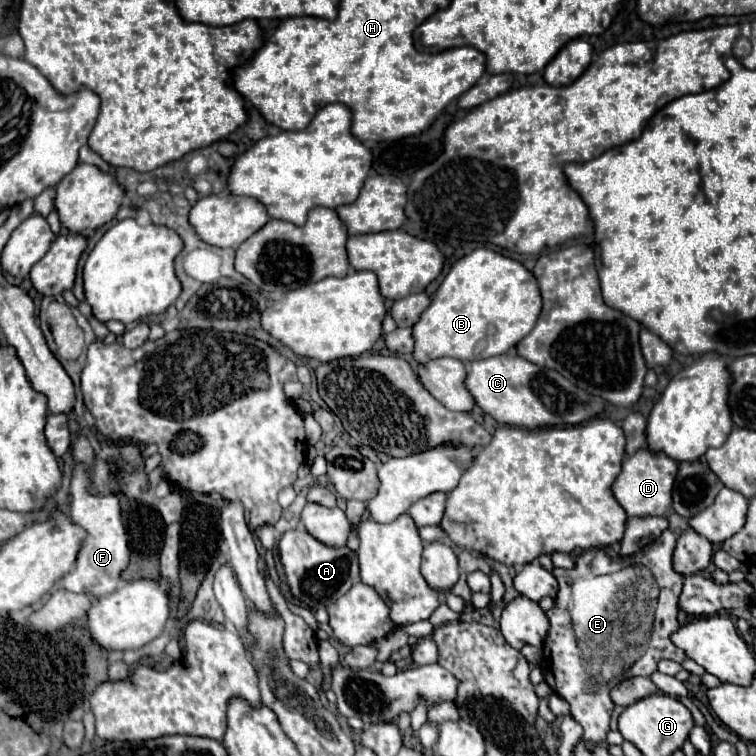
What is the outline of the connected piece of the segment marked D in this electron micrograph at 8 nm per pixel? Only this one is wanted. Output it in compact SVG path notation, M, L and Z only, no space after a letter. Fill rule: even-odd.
M639 450L637 454L623 460L621 474L615 478L611 490L621 508L629 518L633 516L665 516L671 508L671 488L677 474L677 462L665 454L653 454L649 450Z

